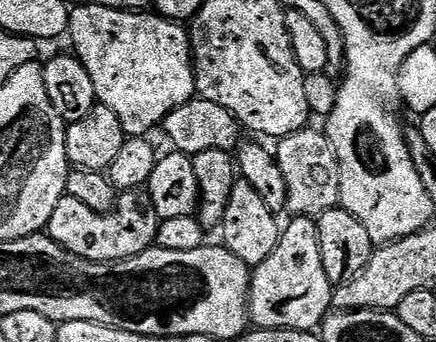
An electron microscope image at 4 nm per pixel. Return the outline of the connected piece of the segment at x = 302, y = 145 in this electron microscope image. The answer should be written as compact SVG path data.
M305 128L290 136L279 139L275 143L274 153L278 160L278 168L282 168L282 177L286 179L286 196L288 197L287 213L301 218L319 218L328 210L340 206L340 161L334 144L330 144L327 133L323 129Z

